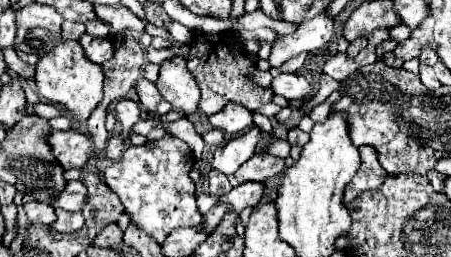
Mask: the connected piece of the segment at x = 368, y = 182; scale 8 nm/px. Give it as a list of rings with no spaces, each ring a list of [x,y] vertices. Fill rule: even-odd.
[[[360,146],[360,156],[362,156],[360,170],[356,172],[356,176],[352,178],[352,182],[348,182],[348,186],[344,190],[344,202],[346,204],[354,202],[362,192],[376,190],[378,186],[382,186],[382,182],[388,176],[386,170],[380,166],[378,154],[376,154],[374,148]]]

